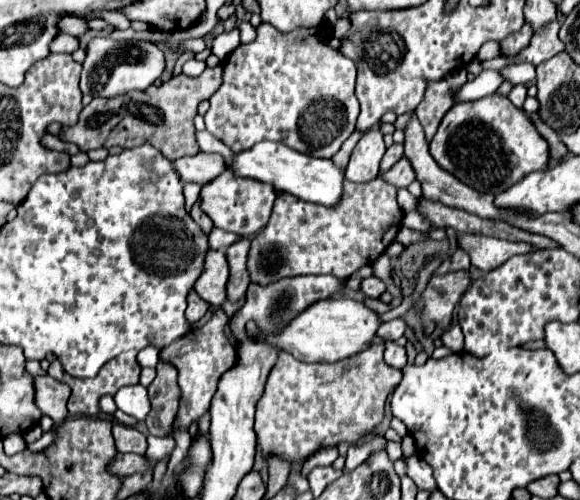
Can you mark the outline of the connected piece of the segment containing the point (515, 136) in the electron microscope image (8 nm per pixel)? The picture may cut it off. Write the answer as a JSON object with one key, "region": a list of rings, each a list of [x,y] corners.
{"region":[[[491,93],[491,95],[477,99],[477,101],[455,103],[447,111],[447,115],[443,117],[443,121],[441,121],[433,141],[429,145],[429,151],[431,151],[433,159],[445,171],[453,173],[459,181],[473,187],[475,191],[493,193],[493,195],[507,191],[509,187],[513,187],[519,179],[523,179],[531,171],[539,171],[539,169],[549,167],[549,145],[547,145],[547,141],[539,135],[531,117],[523,109],[515,107],[509,101],[509,97],[501,95],[501,93]]]}

